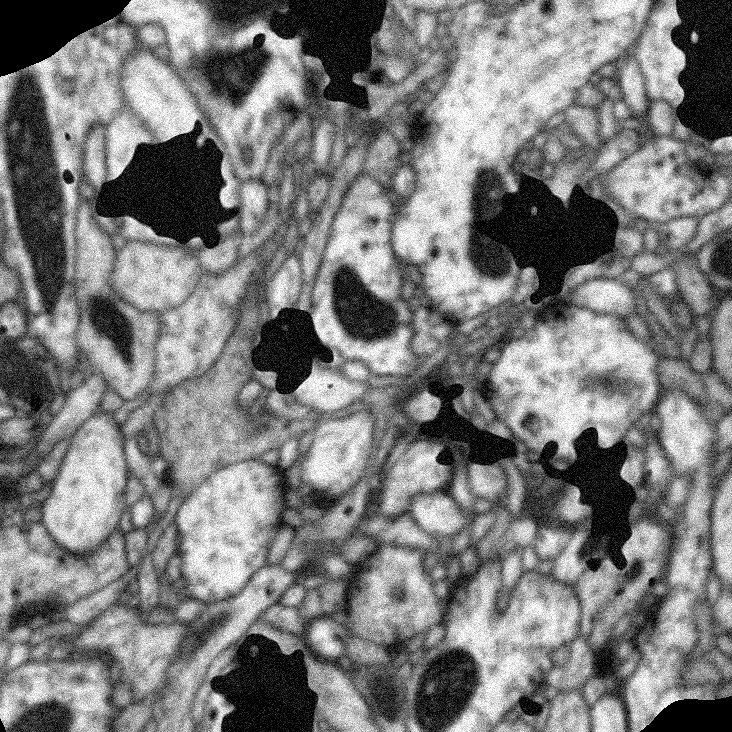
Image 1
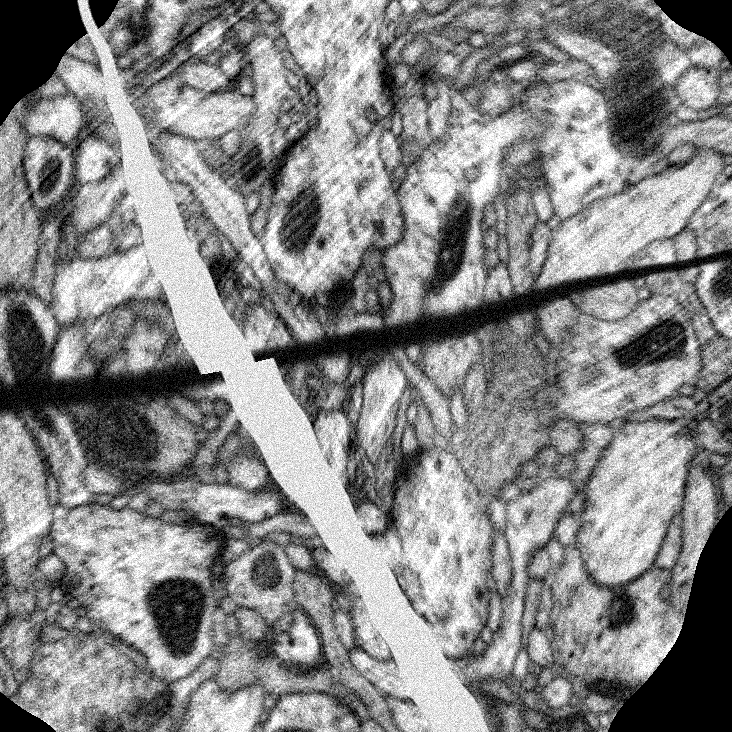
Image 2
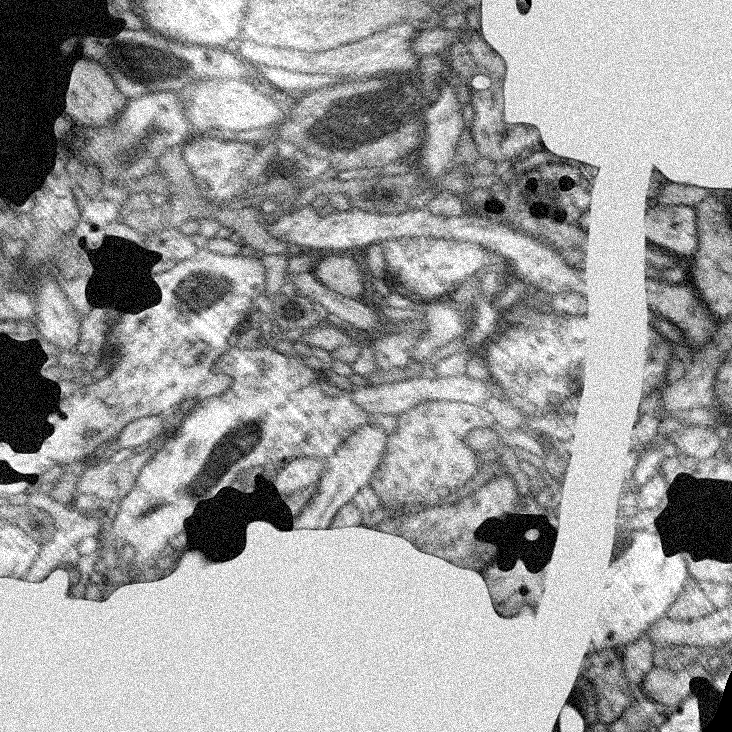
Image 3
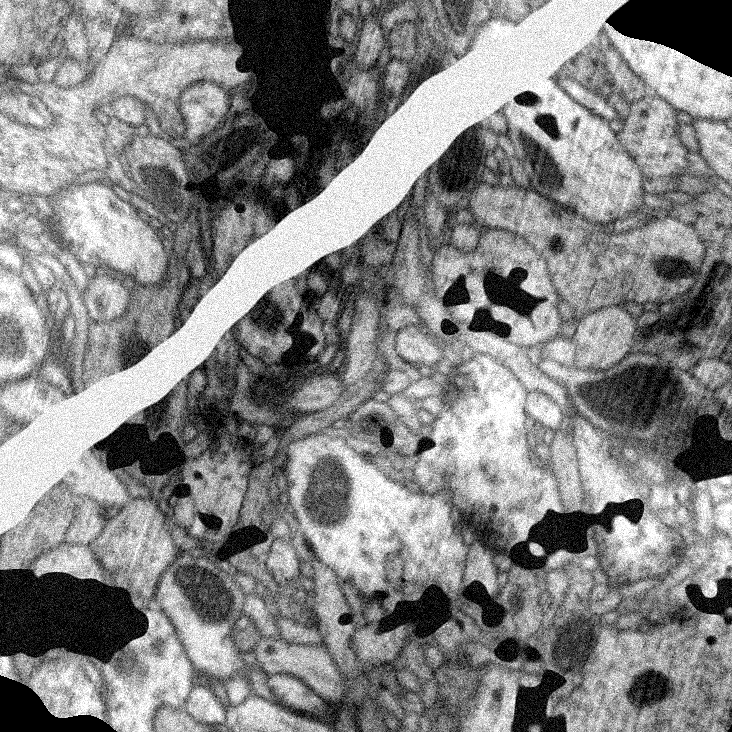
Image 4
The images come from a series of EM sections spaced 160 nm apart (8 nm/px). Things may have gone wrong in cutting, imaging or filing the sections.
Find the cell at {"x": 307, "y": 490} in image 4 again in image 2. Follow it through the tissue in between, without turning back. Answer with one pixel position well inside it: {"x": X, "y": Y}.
{"x": 333, "y": 6}

